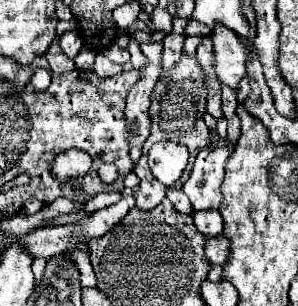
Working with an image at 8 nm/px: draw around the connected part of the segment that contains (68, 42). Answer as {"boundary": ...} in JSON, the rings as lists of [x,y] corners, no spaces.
{"boundary":[[[68,31],[60,37],[60,47],[70,59],[74,59],[78,55],[78,51],[82,49],[82,37],[76,31]]]}

